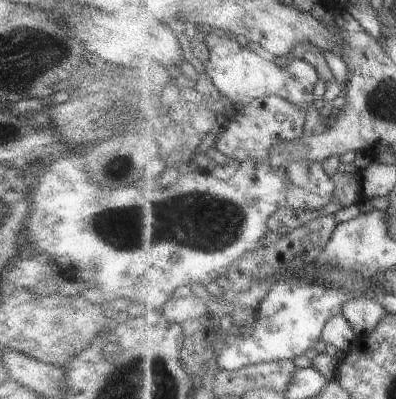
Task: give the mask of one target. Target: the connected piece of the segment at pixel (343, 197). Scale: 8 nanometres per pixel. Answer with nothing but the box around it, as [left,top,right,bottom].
[325,164,363,214]

